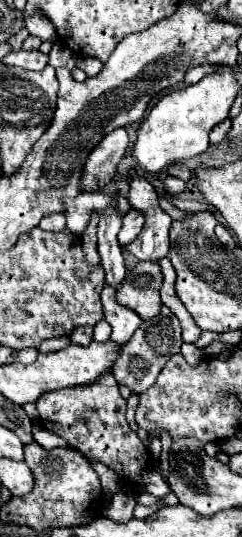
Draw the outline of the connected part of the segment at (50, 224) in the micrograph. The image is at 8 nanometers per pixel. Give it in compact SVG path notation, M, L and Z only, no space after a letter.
M49 214L49 216L45 216L45 218L39 222L39 228L59 232L59 230L65 228L65 216L63 216L63 214Z

